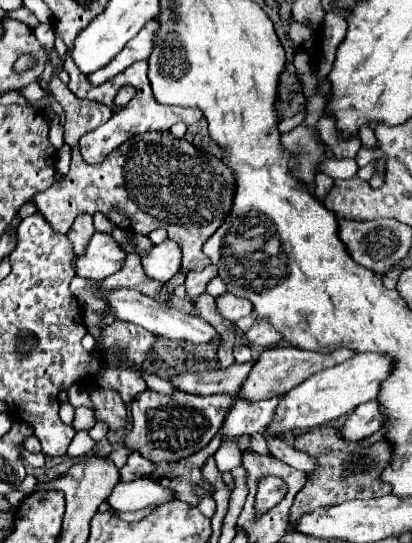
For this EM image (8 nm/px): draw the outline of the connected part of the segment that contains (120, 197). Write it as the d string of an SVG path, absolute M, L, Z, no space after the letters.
M58 76L50 80L48 88L66 114L64 140L72 146L72 164L62 182L52 184L48 190L32 198L36 210L62 234L68 232L80 212L102 212L118 228L138 234L150 234L156 228L166 228L168 238L182 248L182 266L186 270L204 270L210 260L202 252L202 246L220 228L232 208L234 178L230 168L222 160L196 150L184 138L174 138L170 132L144 132L132 136L112 150L102 164L88 166L80 158L78 140L86 134L82 106L92 102L76 98L76 94L72 94Z

